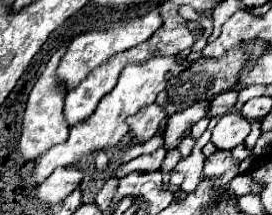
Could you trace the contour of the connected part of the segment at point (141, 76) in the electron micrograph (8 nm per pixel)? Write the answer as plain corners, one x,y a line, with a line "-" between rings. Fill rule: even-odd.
155,55
149,61
143,61
139,65
127,65
123,69
115,89
101,99
95,113
91,117
87,117
87,121
73,125
69,139
65,143
51,147
47,153
37,157
37,165
35,165
35,171
33,171
35,183
43,183
53,173
53,169
57,169
57,167
71,167
71,165
87,159
91,153
97,153
105,147
117,145
121,141
123,133
127,133
127,129
129,129
127,117
139,113
141,107
151,105
157,99
157,95
167,87
167,81
171,77
179,75
189,65
191,63
187,59
177,59
177,55

